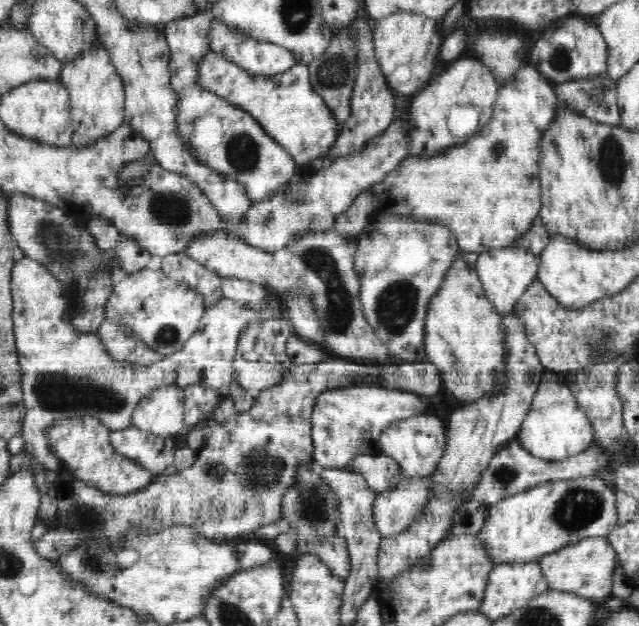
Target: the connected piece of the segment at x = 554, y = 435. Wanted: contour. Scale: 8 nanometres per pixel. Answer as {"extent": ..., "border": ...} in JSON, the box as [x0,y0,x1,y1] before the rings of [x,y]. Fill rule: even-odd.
{"extent":[515,382,593,460],"border":[[[541,382],[515,440],[525,451],[545,460],[561,460],[587,451],[593,444],[593,427],[568,385]]]}

